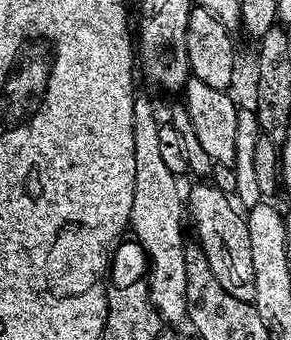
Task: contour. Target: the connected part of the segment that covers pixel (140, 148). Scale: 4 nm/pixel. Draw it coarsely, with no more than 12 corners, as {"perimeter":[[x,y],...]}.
{"perimeter":[[133,104],[129,230],[164,323],[183,322],[185,198],[161,156],[161,118]]}

